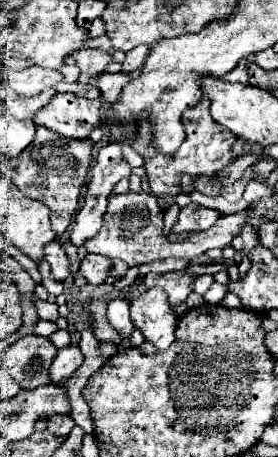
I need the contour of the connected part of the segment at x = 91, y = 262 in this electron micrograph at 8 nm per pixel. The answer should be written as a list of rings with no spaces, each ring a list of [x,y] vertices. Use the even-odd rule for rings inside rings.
[[[88,254],[82,260],[82,274],[84,274],[88,284],[94,284],[94,286],[104,284],[106,278],[110,276],[110,270],[112,270],[110,258],[104,258],[104,256],[98,256],[98,254]]]

